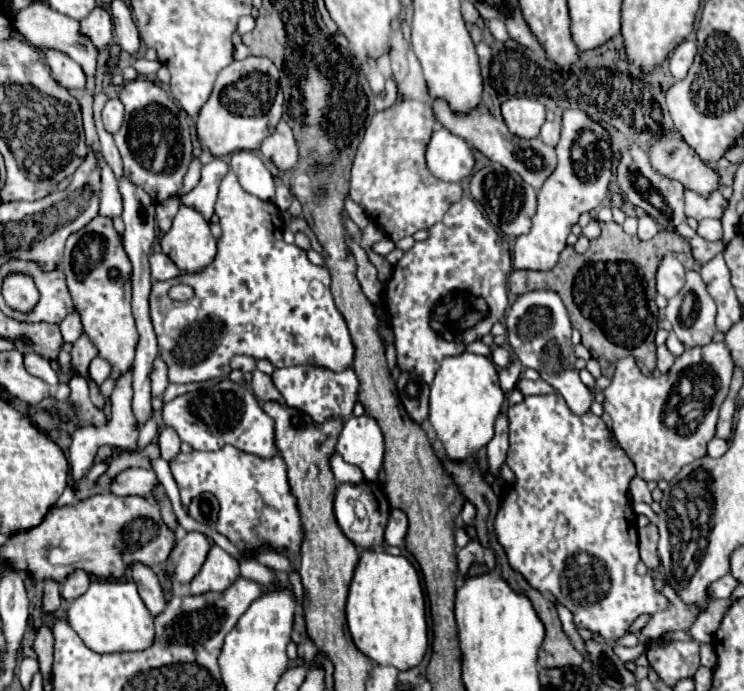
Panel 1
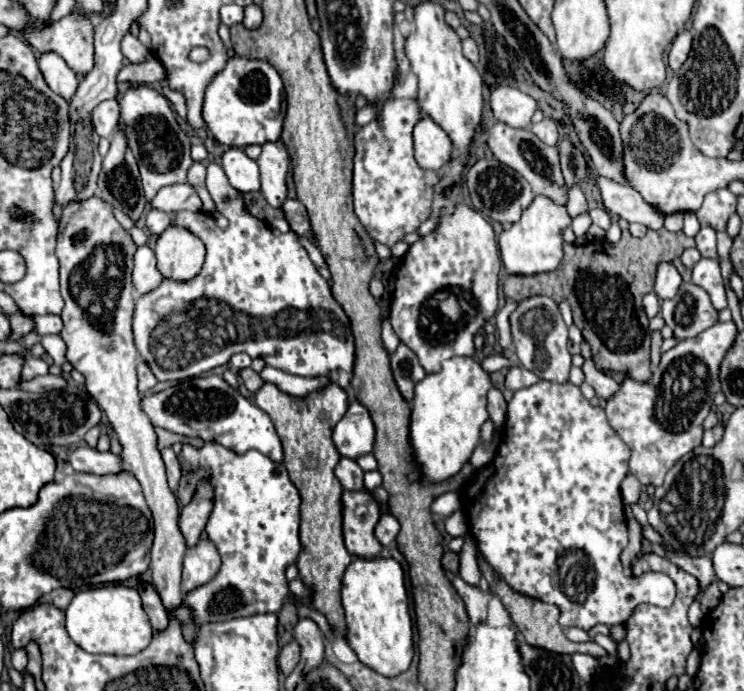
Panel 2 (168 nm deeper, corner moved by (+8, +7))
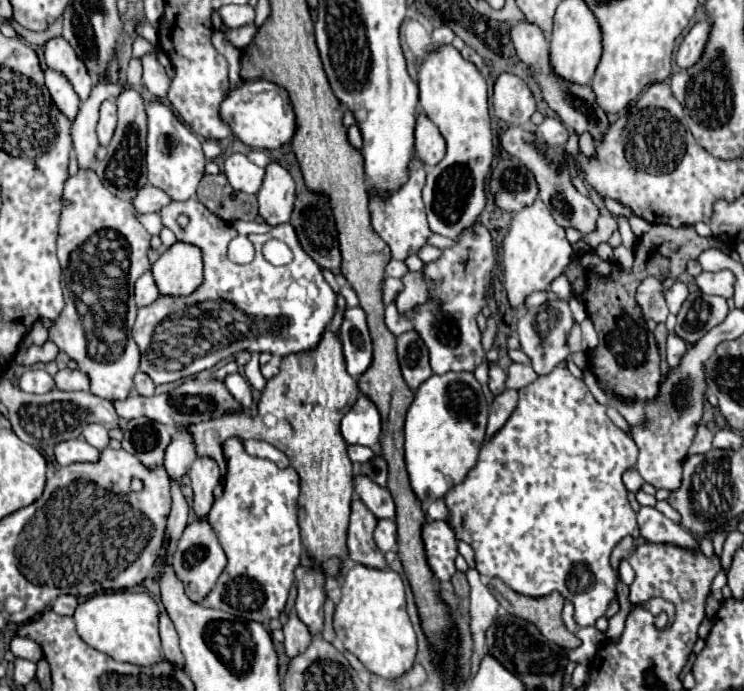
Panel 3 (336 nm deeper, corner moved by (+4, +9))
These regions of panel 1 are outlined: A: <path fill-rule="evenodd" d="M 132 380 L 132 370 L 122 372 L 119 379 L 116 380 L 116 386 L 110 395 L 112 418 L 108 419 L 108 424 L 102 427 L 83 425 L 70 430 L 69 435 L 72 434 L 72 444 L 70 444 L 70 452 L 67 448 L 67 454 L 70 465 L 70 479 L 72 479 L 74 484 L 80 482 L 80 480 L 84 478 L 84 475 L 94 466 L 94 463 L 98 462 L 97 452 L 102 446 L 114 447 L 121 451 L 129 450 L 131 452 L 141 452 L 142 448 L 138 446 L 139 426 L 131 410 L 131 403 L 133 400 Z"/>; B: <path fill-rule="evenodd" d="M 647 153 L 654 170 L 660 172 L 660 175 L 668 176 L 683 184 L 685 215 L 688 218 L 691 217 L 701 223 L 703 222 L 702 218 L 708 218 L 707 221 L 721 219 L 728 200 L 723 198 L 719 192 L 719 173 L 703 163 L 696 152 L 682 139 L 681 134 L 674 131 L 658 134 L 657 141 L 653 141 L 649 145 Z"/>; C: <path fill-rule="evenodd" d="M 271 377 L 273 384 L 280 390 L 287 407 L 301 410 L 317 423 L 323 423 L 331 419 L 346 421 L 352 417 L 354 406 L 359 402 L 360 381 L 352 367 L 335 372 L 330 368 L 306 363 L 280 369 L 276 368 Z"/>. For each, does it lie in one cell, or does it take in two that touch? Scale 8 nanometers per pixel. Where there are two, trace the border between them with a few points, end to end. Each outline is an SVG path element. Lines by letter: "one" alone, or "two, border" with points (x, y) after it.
A: one
B: two, border (685, 189), (689, 188), (706, 196), (712, 190), (718, 189)
C: one

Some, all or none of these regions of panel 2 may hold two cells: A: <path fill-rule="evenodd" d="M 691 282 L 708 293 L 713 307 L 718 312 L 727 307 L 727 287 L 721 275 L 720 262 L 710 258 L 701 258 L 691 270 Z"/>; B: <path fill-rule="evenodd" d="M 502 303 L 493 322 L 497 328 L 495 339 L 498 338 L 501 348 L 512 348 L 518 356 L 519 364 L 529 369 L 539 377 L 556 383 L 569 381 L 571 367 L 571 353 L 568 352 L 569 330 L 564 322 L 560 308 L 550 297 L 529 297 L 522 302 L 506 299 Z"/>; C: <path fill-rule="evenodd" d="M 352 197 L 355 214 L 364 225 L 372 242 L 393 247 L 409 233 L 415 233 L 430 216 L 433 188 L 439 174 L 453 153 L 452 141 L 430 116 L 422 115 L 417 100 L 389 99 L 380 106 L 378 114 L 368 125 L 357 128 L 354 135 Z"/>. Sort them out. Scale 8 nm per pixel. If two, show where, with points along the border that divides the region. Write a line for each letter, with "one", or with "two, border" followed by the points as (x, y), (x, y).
A: one
B: two, border (519, 302), (509, 315), (512, 347)
C: two, border (422, 115), (412, 129), (414, 158), (423, 168), (439, 172)

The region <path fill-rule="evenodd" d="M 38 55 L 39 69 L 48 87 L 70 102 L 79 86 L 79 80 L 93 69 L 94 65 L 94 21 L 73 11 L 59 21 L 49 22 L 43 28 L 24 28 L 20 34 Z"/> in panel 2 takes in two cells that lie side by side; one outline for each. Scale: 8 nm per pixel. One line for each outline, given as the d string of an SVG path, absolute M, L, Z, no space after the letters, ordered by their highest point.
M73 11L67 17L59 21L49 22L43 28L24 28L20 34L23 40L26 40L35 50L36 55L53 52L57 53L66 61L69 69L72 69L78 80L84 79L84 76L93 69L94 65L94 21L83 17L81 13Z
M48 52L38 55L39 69L48 87L70 102L79 86L76 73L69 69L66 61L57 53Z

